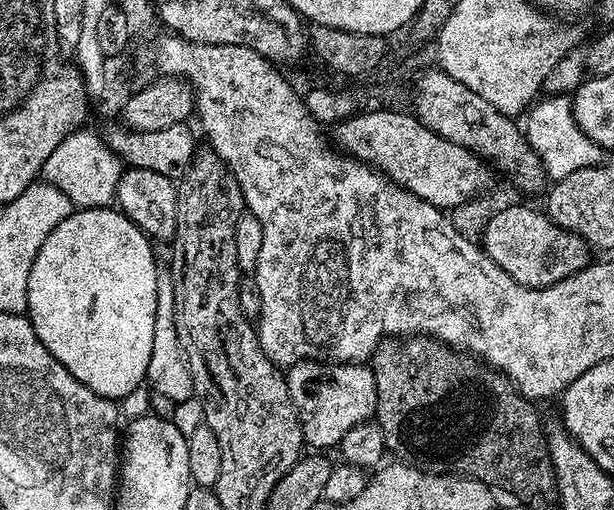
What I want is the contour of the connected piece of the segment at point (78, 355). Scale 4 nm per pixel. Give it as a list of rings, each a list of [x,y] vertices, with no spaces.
[[[118,208],[79,209],[72,211],[62,223],[56,227],[41,243],[41,251],[37,251],[37,259],[33,259],[33,271],[29,271],[29,287],[27,288],[27,312],[33,331],[37,331],[37,339],[45,343],[49,355],[61,363],[85,387],[89,387],[97,395],[112,399],[122,399],[135,388],[142,386],[147,380],[149,355],[153,353],[153,323],[157,315],[157,275],[160,266],[155,265],[155,253],[152,242],[129,220]]]

